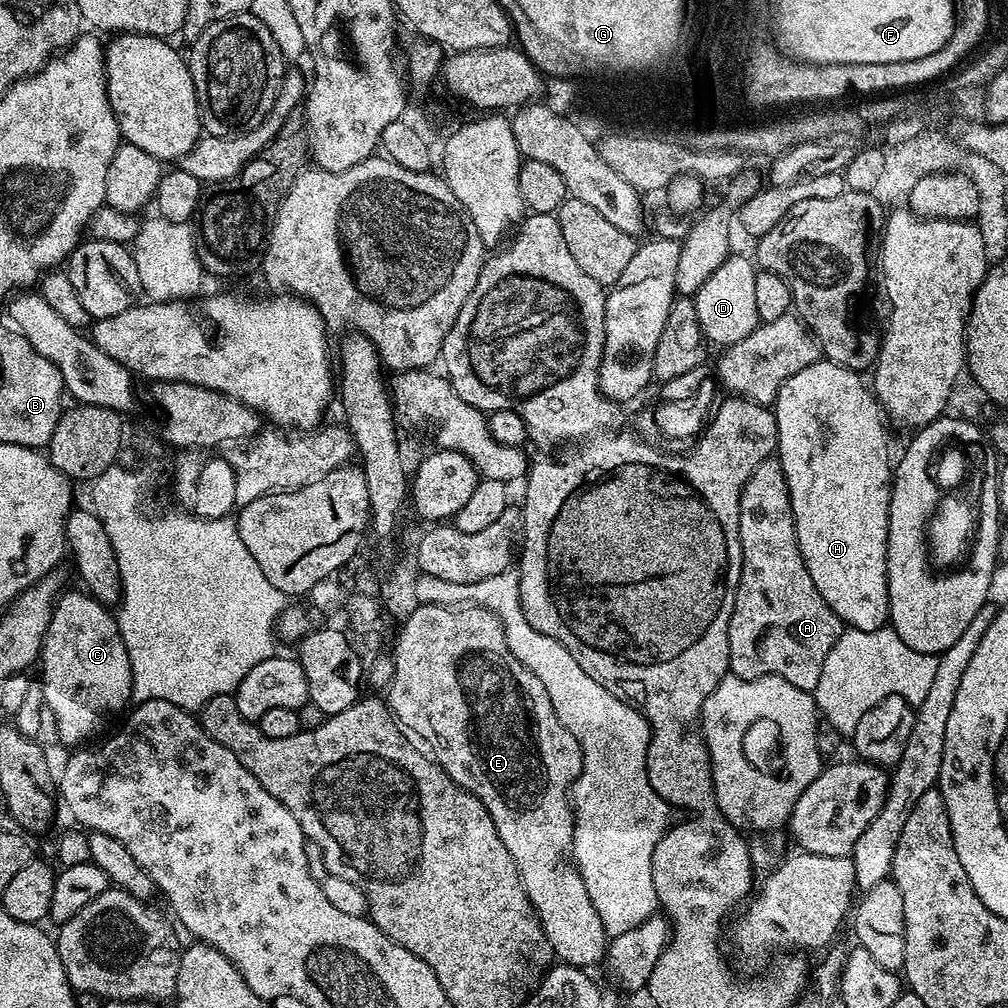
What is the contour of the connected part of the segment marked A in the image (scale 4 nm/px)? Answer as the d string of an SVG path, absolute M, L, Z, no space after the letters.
M779 459L763 460L750 474L740 495L740 541L742 542L742 570L736 591L734 610L728 627L728 670L743 680L759 676L781 676L798 690L815 693L818 678L822 674L822 662L826 654L838 642L842 625L840 619L826 606L818 586L806 570L806 562L800 553L796 537L796 519L792 513L790 490L786 486L786 474Z

